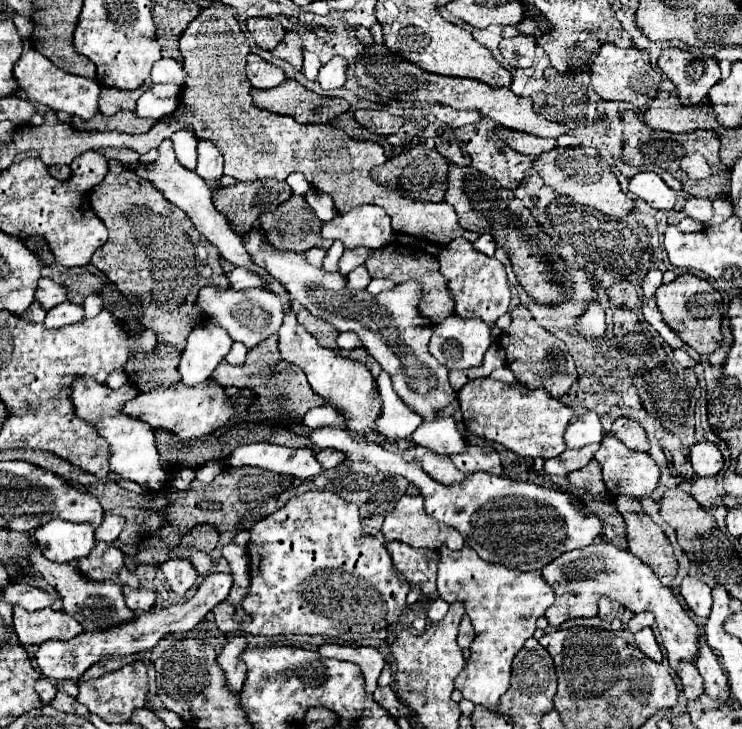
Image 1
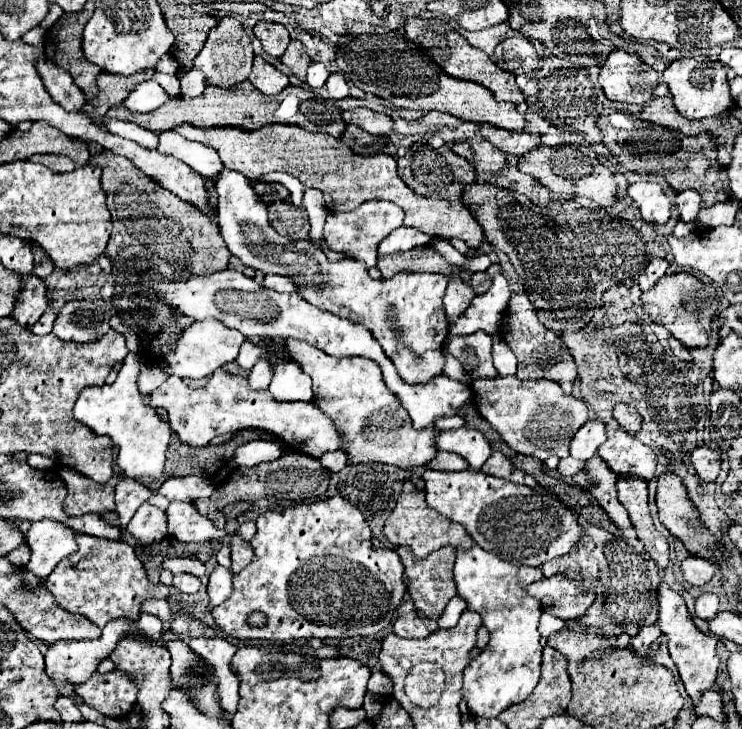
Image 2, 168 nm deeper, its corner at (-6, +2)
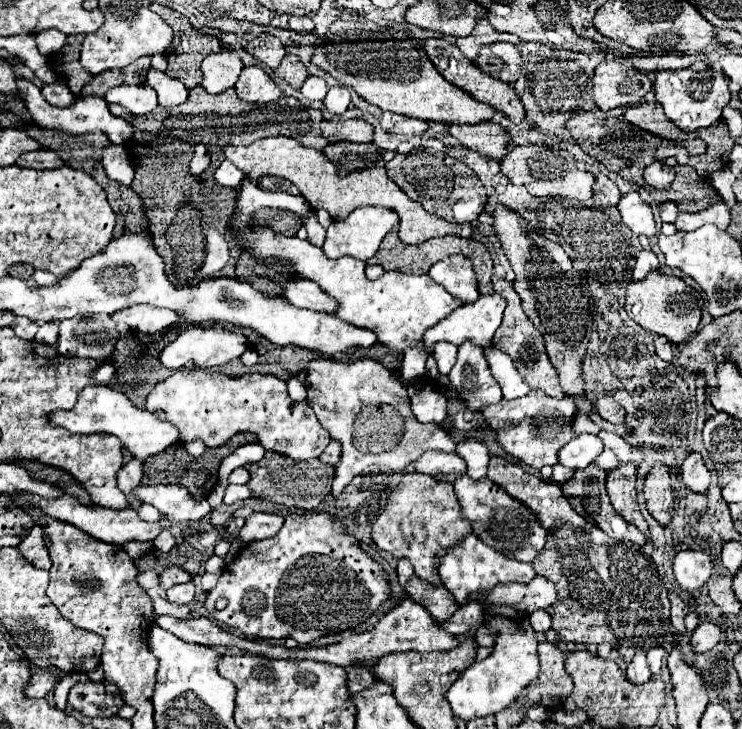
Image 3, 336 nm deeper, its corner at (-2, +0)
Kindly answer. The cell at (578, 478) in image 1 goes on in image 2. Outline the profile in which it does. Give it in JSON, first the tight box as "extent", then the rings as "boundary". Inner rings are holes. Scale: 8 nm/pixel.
{"extent":[573,455,633,529],"boundary":[[[599,455],[591,457],[585,463],[585,469],[573,477],[573,481],[583,489],[587,489],[599,501],[599,505],[607,511],[607,515],[619,529],[633,527],[627,511],[617,501],[617,489],[615,489],[617,475],[611,473],[611,469],[605,465],[605,461]]]}

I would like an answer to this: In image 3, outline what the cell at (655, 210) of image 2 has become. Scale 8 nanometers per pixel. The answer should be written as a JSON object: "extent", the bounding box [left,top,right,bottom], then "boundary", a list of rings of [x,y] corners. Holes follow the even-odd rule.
{"extent":[617,191,657,237],"boundary":[[[631,191],[627,195],[621,197],[619,205],[617,205],[623,223],[637,235],[647,235],[653,237],[657,233],[655,229],[655,219],[653,219],[653,209],[651,205],[647,205],[637,191]]]}

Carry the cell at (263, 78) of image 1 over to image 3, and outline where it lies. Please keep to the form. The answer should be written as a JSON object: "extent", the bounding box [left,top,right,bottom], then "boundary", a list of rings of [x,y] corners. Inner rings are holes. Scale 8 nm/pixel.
{"extent":[235,65,281,103],"boundary":[[[257,65],[245,67],[241,71],[239,81],[235,83],[235,91],[243,101],[249,103],[271,103],[281,97],[279,85]]]}

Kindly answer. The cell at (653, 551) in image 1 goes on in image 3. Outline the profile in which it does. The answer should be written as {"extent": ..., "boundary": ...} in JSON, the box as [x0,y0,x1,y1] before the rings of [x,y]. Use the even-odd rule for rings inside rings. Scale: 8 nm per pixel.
{"extent":[607,463,651,539],"boundary":[[[631,463],[621,465],[615,471],[607,473],[607,493],[609,493],[613,509],[627,523],[633,523],[639,531],[643,531],[643,535],[647,535],[647,539],[651,539],[649,527],[647,527],[645,519],[641,517],[641,511],[637,505],[635,481],[637,481],[637,467]]]}

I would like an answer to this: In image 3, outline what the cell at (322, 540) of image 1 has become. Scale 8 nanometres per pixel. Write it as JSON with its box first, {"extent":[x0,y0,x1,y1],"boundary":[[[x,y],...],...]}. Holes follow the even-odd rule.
{"extent":[205,511,391,645],"boundary":[[[307,511],[287,515],[283,527],[273,537],[241,547],[237,557],[229,563],[229,567],[225,567],[215,589],[207,593],[205,609],[213,621],[229,629],[237,629],[245,637],[293,637],[301,645],[307,645],[325,635],[359,627],[369,617],[377,615],[389,597],[391,587],[385,569],[365,549],[361,549],[359,541],[347,533],[343,521],[337,515],[325,511]],[[219,599],[227,601],[223,609],[217,609]]]}

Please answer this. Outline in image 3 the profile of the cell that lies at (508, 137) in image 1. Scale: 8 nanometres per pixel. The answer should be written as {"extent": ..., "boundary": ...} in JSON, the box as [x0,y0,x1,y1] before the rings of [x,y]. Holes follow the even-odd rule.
{"extent":[449,123,509,161],"boundary":[[[479,123],[479,125],[451,125],[449,133],[455,135],[465,147],[477,149],[487,159],[501,161],[507,153],[509,133],[497,123]]]}

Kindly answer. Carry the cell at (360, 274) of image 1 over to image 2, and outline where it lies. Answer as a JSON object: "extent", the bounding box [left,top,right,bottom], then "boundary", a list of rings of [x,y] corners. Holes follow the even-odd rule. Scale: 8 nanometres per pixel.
{"extent":[324,201,403,267],"boundary":[[[367,201],[361,207],[337,213],[331,211],[327,215],[324,225],[324,238],[329,243],[329,248],[337,253],[349,253],[349,257],[359,257],[365,261],[367,267],[373,267],[377,263],[377,245],[397,227],[403,225],[403,211],[389,201]]]}

